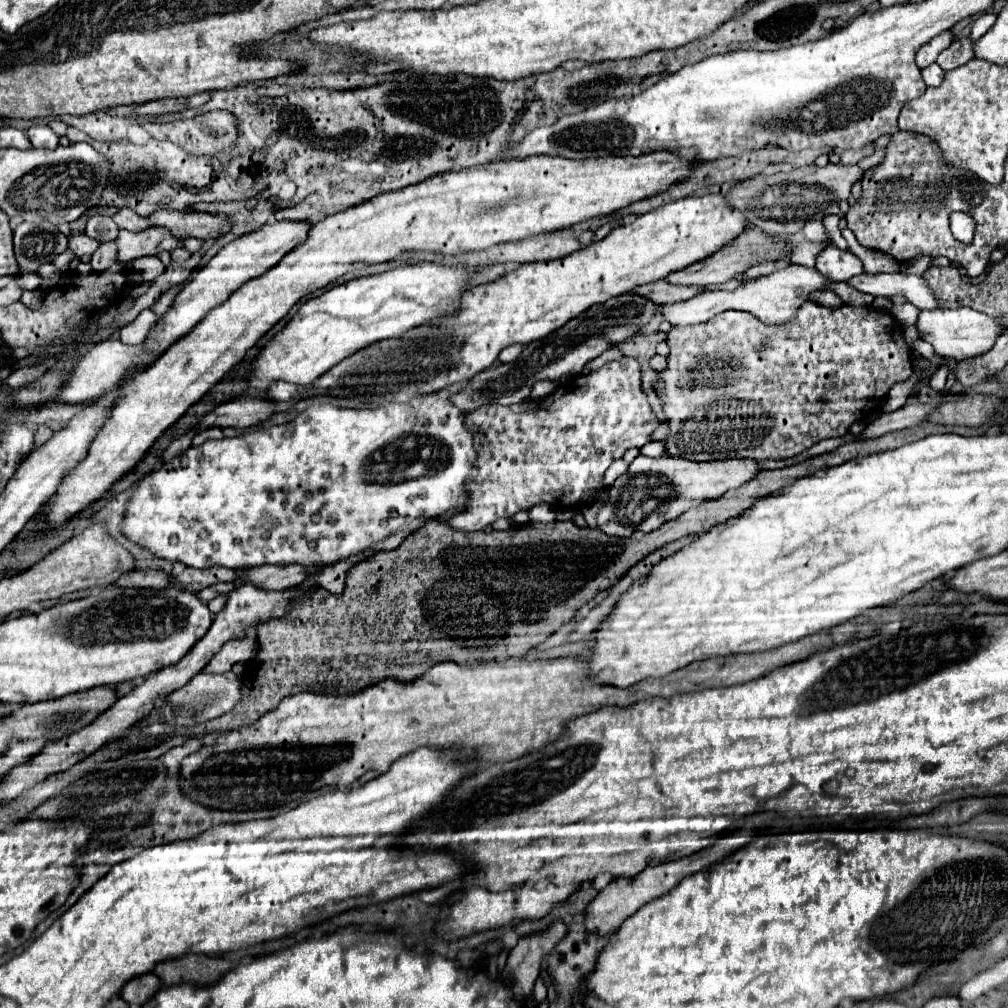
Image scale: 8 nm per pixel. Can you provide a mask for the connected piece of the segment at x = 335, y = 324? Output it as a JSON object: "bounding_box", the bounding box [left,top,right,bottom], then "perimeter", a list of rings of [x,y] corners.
{"bounding_box":[249,262,483,392],"perimeter":[[[405,262],[395,270],[355,278],[333,286],[321,296],[309,298],[291,322],[275,334],[253,362],[249,388],[265,392],[273,380],[285,380],[299,386],[311,384],[333,364],[345,360],[353,352],[375,344],[377,340],[397,338],[405,332],[433,322],[437,318],[455,316],[461,296],[469,290],[471,276],[483,266],[441,266],[437,262]]]}

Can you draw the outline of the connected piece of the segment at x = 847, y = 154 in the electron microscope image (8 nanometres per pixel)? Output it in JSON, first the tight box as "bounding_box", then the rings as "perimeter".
{"bounding_box":[841,144,875,164],"perimeter":[[[865,144],[865,148],[849,148],[849,150],[841,150],[841,164],[857,164],[859,160],[871,156],[875,152],[875,144]]]}

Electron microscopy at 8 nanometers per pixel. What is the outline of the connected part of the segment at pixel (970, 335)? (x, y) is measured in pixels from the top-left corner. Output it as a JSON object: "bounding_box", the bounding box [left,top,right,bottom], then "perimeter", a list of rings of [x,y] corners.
{"bounding_box":[917,308,1005,360],"perimeter":[[[957,308],[957,310],[923,310],[919,314],[917,320],[917,330],[919,336],[929,342],[935,352],[943,358],[951,358],[951,360],[963,360],[963,358],[973,358],[973,356],[981,356],[985,352],[989,352],[993,348],[993,342],[1001,336],[1001,332],[1005,330],[1001,318],[995,316],[985,316],[983,312],[971,310],[971,308]]]}

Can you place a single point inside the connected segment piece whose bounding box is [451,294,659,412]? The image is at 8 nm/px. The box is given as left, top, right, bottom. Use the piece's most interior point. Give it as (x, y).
(568, 350)

